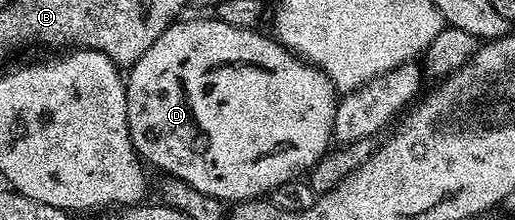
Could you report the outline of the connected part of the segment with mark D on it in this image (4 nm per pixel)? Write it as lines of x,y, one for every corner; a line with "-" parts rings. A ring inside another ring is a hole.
218,16
211,18
187,18
171,23
157,40
153,40
153,48
137,60
129,68
125,78
127,88
127,127
131,143
140,159
148,167
156,166
164,175
185,180
185,184
193,184
197,192
205,192
210,198
220,198
224,204
244,202
250,198
262,198
270,195
281,184
302,179
315,165
322,160
333,142
335,132
335,107
337,91
329,76
318,66
312,65
306,58
280,44
270,33
258,34
258,29
235,28
233,24
225,24

